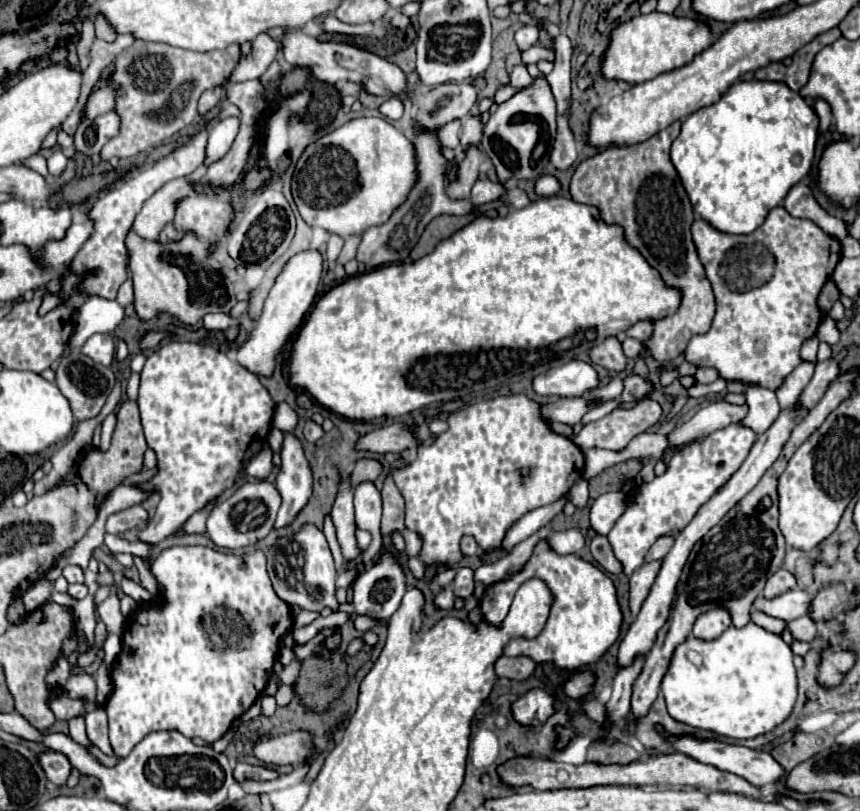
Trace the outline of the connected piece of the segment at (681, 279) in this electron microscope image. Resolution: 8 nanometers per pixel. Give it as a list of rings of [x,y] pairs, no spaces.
[[[673,122],[645,142],[633,146],[609,146],[583,160],[571,178],[571,198],[595,206],[605,224],[621,226],[627,244],[639,250],[669,288],[681,292],[679,310],[653,320],[653,334],[643,342],[643,350],[659,362],[671,362],[681,356],[689,338],[705,334],[715,316],[715,298],[691,236],[691,224],[695,220],[693,206],[669,154],[679,130],[681,122]]]

